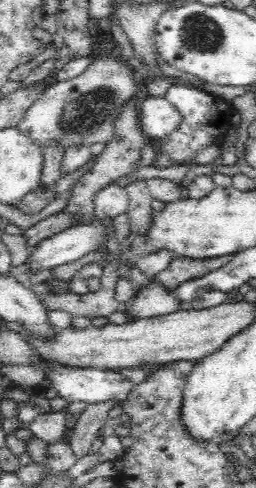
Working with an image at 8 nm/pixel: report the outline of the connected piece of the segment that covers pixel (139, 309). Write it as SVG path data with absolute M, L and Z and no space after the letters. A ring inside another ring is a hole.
M155 281L149 287L136 287L132 296L121 310L130 318L139 319L170 314L179 310L180 303L172 296L173 292L163 290Z

